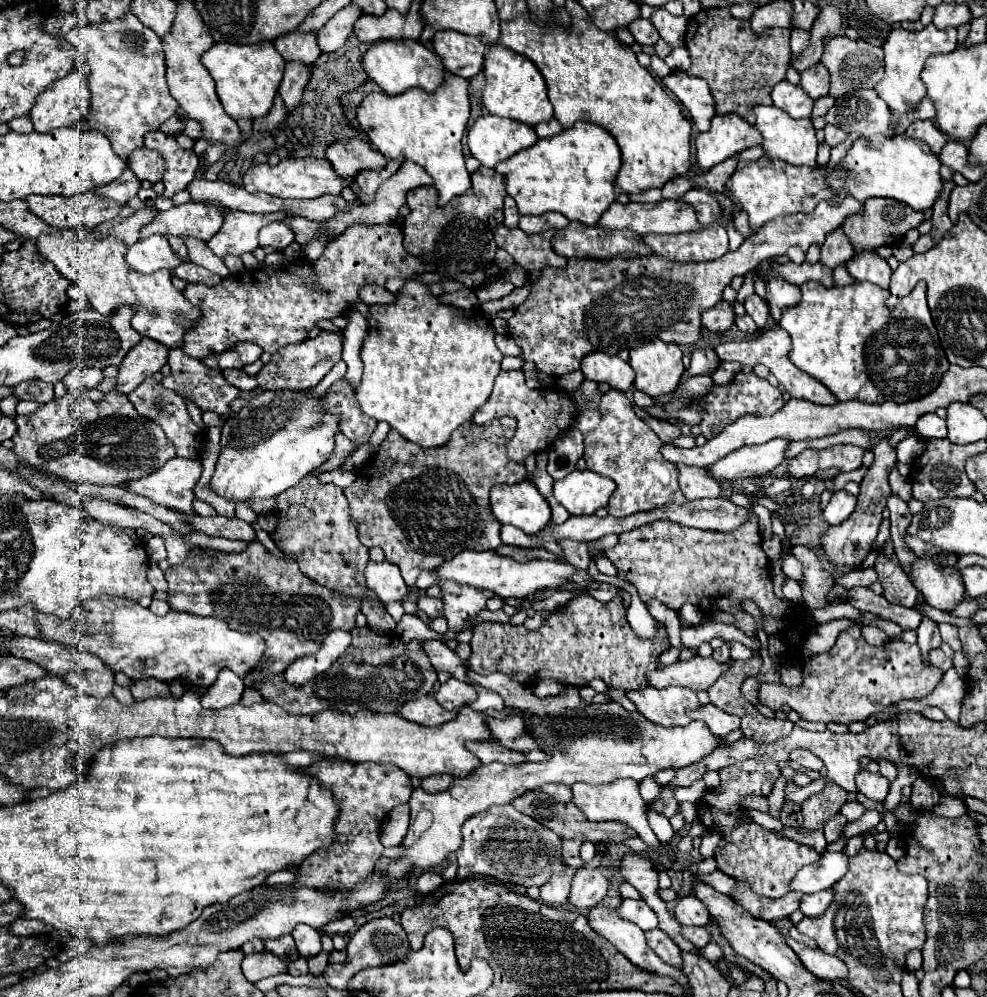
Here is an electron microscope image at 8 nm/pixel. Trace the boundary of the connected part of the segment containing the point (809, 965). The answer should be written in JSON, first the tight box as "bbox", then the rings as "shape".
{"bbox":[785,937,845,981],"shape":[[[785,937],[785,941],[795,951],[795,955],[801,959],[805,969],[809,969],[815,977],[829,979],[829,981],[845,979],[845,963],[839,957],[831,957],[829,953],[821,949],[809,949],[807,945],[797,943],[791,937]]]}

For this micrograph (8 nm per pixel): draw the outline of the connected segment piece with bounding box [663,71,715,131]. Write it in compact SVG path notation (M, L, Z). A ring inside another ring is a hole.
M673 71L671 75L663 77L663 85L671 89L677 99L689 109L691 119L695 121L699 131L709 129L709 121L715 115L713 109L713 97L709 93L707 81L687 75L685 71Z

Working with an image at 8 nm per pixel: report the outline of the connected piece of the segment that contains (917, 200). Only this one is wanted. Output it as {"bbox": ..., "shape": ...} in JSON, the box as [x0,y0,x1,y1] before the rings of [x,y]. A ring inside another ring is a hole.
{"bbox":[839,133,943,211],"shape":[[[905,133],[893,139],[873,135],[869,137],[869,143],[865,143],[865,139],[857,139],[841,165],[847,167],[853,177],[847,181],[847,187],[839,191],[839,197],[845,197],[847,193],[857,201],[865,201],[869,197],[891,197],[907,203],[915,211],[929,211],[943,189],[943,179],[939,175],[941,161],[937,155],[933,155],[925,143],[905,137]]]}

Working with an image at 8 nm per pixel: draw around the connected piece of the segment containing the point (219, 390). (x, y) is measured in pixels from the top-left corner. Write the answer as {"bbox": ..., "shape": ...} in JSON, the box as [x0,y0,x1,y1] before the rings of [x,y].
{"bbox":[163,349,239,417],"shape":[[[171,349],[169,351],[169,367],[171,367],[171,373],[163,377],[163,387],[165,389],[171,389],[187,399],[191,399],[201,411],[213,411],[217,415],[227,415],[227,417],[233,417],[233,411],[231,411],[231,403],[239,397],[239,389],[235,389],[227,379],[225,375],[219,371],[219,369],[209,369],[205,367],[199,359],[195,357],[189,357],[185,355],[181,349]]]}

